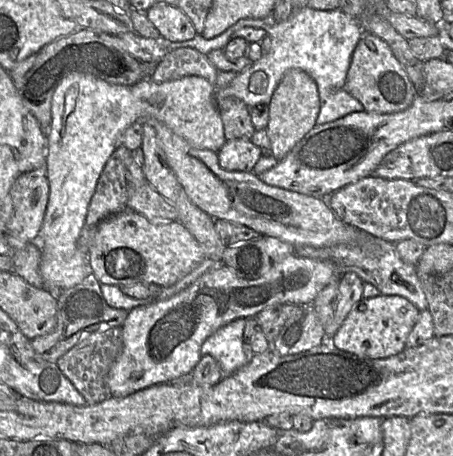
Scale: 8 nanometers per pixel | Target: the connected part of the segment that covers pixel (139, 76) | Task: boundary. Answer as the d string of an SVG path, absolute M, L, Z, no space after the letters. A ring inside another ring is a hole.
M81 28L70 35L48 43L36 55L33 67L24 76L17 90L28 110L38 120L42 132L49 128L52 119L52 97L63 77L71 72L91 74L111 84L132 86L149 78L154 68L128 53L118 36L90 28Z

